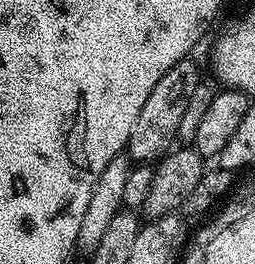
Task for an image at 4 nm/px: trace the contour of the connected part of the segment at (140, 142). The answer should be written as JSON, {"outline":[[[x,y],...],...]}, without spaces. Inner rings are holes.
{"outline":[[[190,56],[182,57],[149,91],[149,99],[145,99],[137,123],[133,123],[133,131],[127,140],[126,156],[135,163],[155,163],[160,160],[176,144],[179,135],[179,124],[185,115],[185,106],[189,103],[189,95],[193,95],[195,88],[201,83],[199,69],[191,62]]]}

